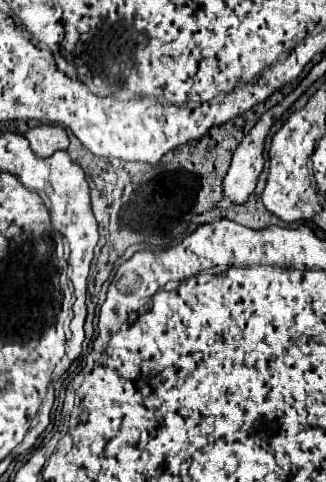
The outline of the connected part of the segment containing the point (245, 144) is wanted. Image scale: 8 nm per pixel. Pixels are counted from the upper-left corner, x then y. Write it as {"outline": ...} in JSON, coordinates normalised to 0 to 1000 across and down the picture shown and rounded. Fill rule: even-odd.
{"outline":[[[828,232],[804,237],[798,249],[779,257],[779,266],[748,282],[736,303],[724,307],[699,361],[681,378],[681,402],[712,423],[748,423],[761,407],[779,398],[785,373],[810,344],[804,328],[810,290],[834,257],[840,257],[834,237]]]}

